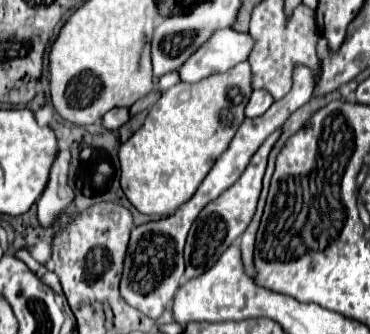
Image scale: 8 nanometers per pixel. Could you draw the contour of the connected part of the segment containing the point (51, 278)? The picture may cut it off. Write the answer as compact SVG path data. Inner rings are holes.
M44 272L42 276L40 276L54 292L56 292L56 300L58 300L58 304L62 304L64 302L64 294L62 294L62 286L60 286L60 280L58 280L58 276L54 274L54 272Z

